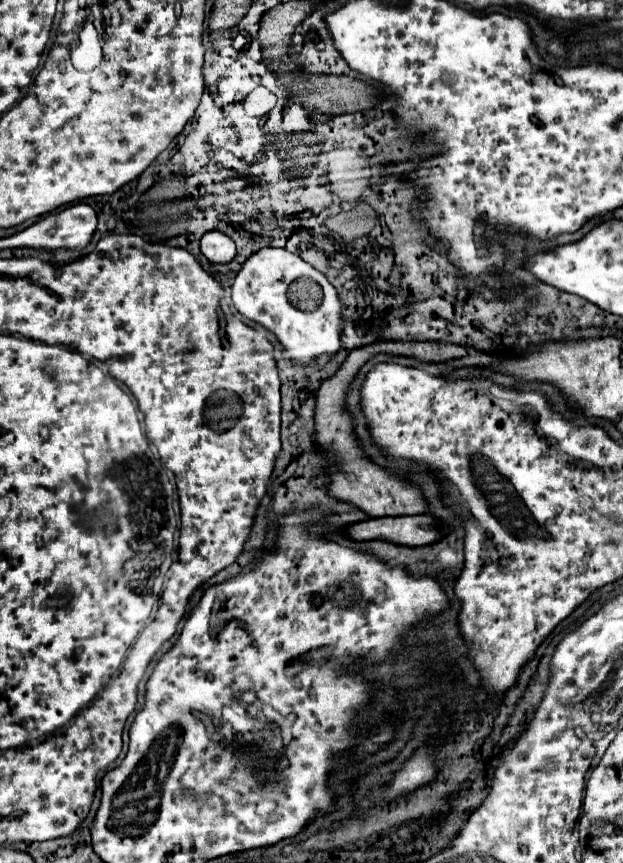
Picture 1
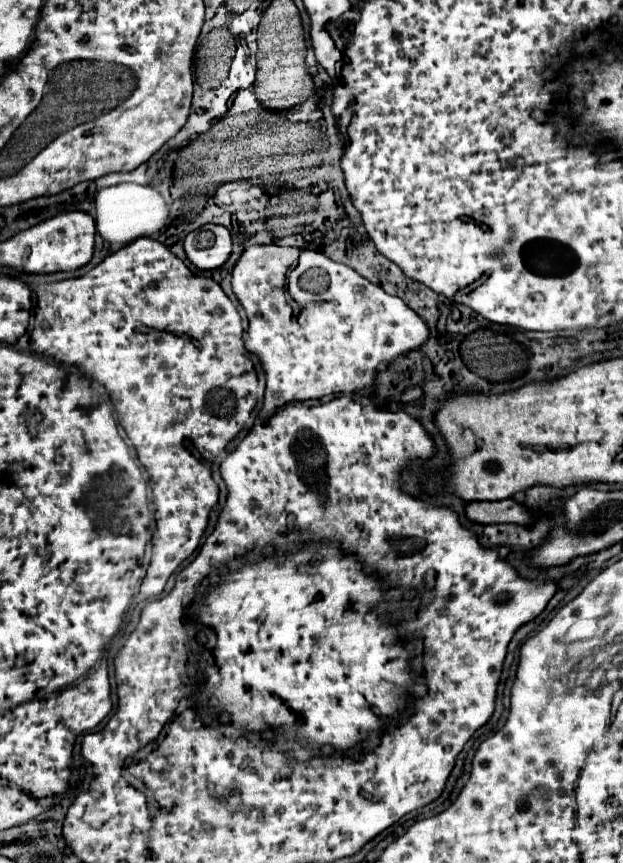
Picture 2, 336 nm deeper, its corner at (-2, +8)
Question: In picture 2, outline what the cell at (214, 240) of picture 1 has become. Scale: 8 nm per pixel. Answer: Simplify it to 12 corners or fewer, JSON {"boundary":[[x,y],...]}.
{"boundary":[[204,224],[184,238],[198,270],[220,268],[232,252],[230,232]]}

